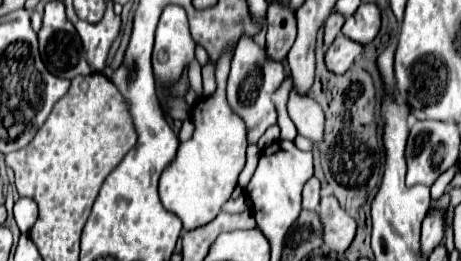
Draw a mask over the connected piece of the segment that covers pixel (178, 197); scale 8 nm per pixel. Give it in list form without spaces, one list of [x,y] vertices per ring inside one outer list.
[[[226,48],[216,60],[216,94],[198,100],[198,104],[192,108],[192,120],[196,124],[194,136],[180,144],[172,166],[164,170],[160,178],[160,200],[166,210],[174,212],[182,220],[184,230],[206,226],[218,216],[224,202],[230,200],[232,190],[238,184],[238,174],[244,168],[248,146],[246,128],[226,102],[226,78],[230,72],[232,52],[234,48]]]

